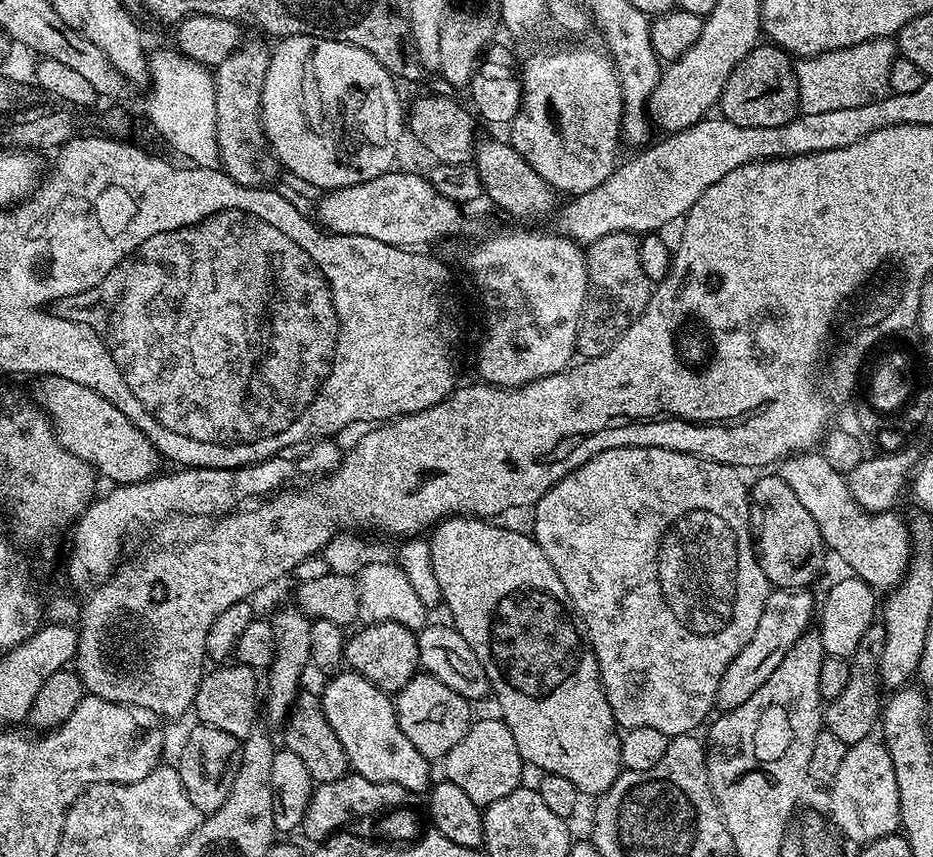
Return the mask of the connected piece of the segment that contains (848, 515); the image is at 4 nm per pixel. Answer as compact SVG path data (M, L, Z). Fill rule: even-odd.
M819 451L797 452L781 460L778 475L794 490L798 502L806 506L810 518L818 522L827 551L837 552L851 575L877 590L891 590L900 583L910 559L910 528L906 520L896 516L895 511L867 512L860 508L850 494L845 473L834 470Z

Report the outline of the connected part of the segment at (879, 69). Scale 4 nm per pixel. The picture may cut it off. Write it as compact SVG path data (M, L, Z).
M880 37L852 47L801 57L795 63L800 112L823 114L824 111L850 109L880 100L889 93L890 68L897 55L897 43L891 37Z

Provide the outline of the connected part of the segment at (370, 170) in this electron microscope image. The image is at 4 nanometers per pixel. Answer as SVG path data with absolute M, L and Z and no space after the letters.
M285 36L279 41L275 49L271 49L268 58L268 69L262 86L260 99L260 121L264 124L264 137L268 140L268 147L276 153L277 161L283 171L298 174L299 178L308 182L319 190L331 190L354 186L358 182L370 182L393 167L396 160L396 151L400 148L400 135L406 132L406 108L400 105L400 96L396 93L397 81L391 72L387 72L379 62L366 50L353 44L327 40L317 36Z

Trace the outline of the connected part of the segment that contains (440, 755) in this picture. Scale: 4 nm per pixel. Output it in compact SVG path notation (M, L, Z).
M423 670L417 671L410 682L406 682L406 686L395 693L394 703L402 734L406 734L406 738L410 738L411 744L417 748L418 754L430 762L443 761L444 755L454 750L458 742L462 742L466 730L474 723L473 705L464 700L462 694L450 690L446 682L438 682L438 678Z

